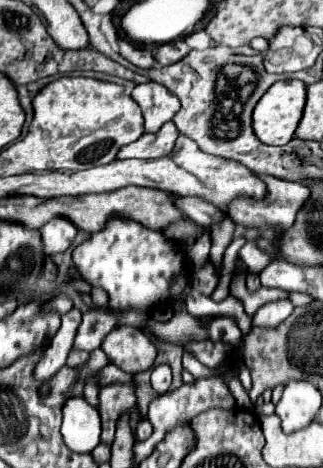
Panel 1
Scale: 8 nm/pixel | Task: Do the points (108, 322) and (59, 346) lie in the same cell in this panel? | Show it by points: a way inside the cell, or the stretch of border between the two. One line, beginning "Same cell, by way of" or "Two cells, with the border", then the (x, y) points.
Two cells, with the border (72, 349), (75, 334), (78, 330), (78, 327), (80, 326), (83, 312)

